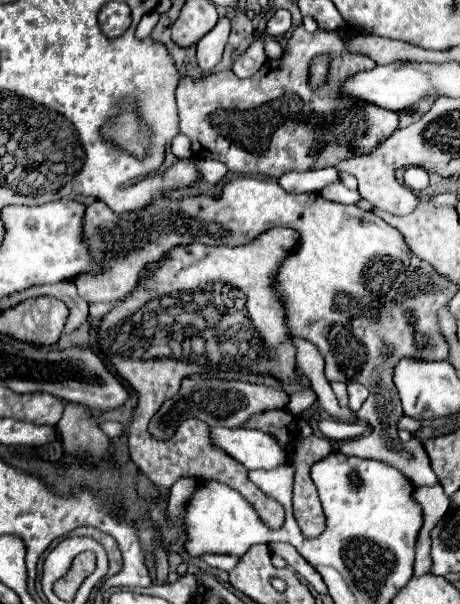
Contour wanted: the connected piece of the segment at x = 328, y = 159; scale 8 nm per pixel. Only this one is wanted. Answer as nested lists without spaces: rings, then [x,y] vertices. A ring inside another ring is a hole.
[[[298,26],[286,42],[286,48],[280,58],[266,60],[264,66],[250,78],[240,80],[232,70],[222,70],[208,74],[204,78],[182,76],[176,88],[176,104],[180,116],[180,134],[188,136],[192,142],[192,152],[198,158],[214,158],[228,166],[234,174],[262,174],[270,178],[280,178],[288,170],[312,170],[334,166],[338,160],[356,156],[372,150],[380,140],[386,140],[398,128],[398,114],[376,108],[372,104],[352,104],[350,100],[340,100],[334,96],[340,80],[352,76],[354,72],[370,70],[376,62],[364,54],[352,54],[348,50],[350,38],[356,34],[356,28],[342,26],[338,30],[316,30],[314,34],[306,32],[304,26]],[[320,54],[330,56],[328,78],[324,86],[312,88],[306,84],[306,58],[316,58]]]

